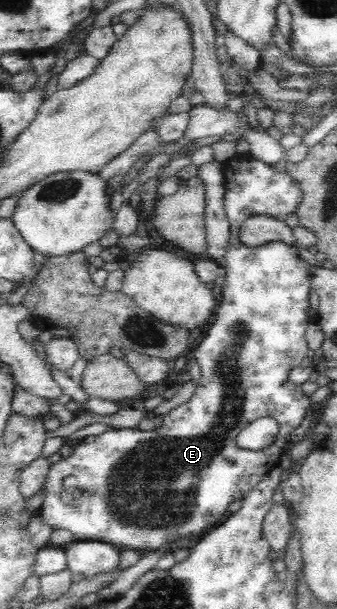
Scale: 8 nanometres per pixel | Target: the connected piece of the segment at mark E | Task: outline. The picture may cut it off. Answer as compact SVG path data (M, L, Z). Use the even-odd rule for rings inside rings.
M231 158L223 164L223 169L227 188L224 211L231 227L231 238L229 252L221 265L226 283L221 288L222 296L218 297L215 322L195 349L201 378L187 402L160 415L159 427L147 431L137 427L111 427L103 434L81 438L69 456L49 466L43 484L43 501L36 514L53 530L69 530L75 541L101 541L135 550L157 550L163 544L205 534L213 524L225 518L223 515L229 504L247 496L265 472L279 465L283 455L281 446L312 412L309 397L290 382L291 370L299 368L308 357L306 328L310 324L312 268L299 256L296 248L283 241L249 247L239 239L239 227L254 214L268 214L285 221L294 213L301 200L299 185L291 177L275 171L270 164L253 158ZM263 417L277 421L278 433L273 444L260 451L242 449L236 443L236 436L251 422ZM79 472L93 478L93 492L85 490L75 504L67 504L61 498L63 482Z

